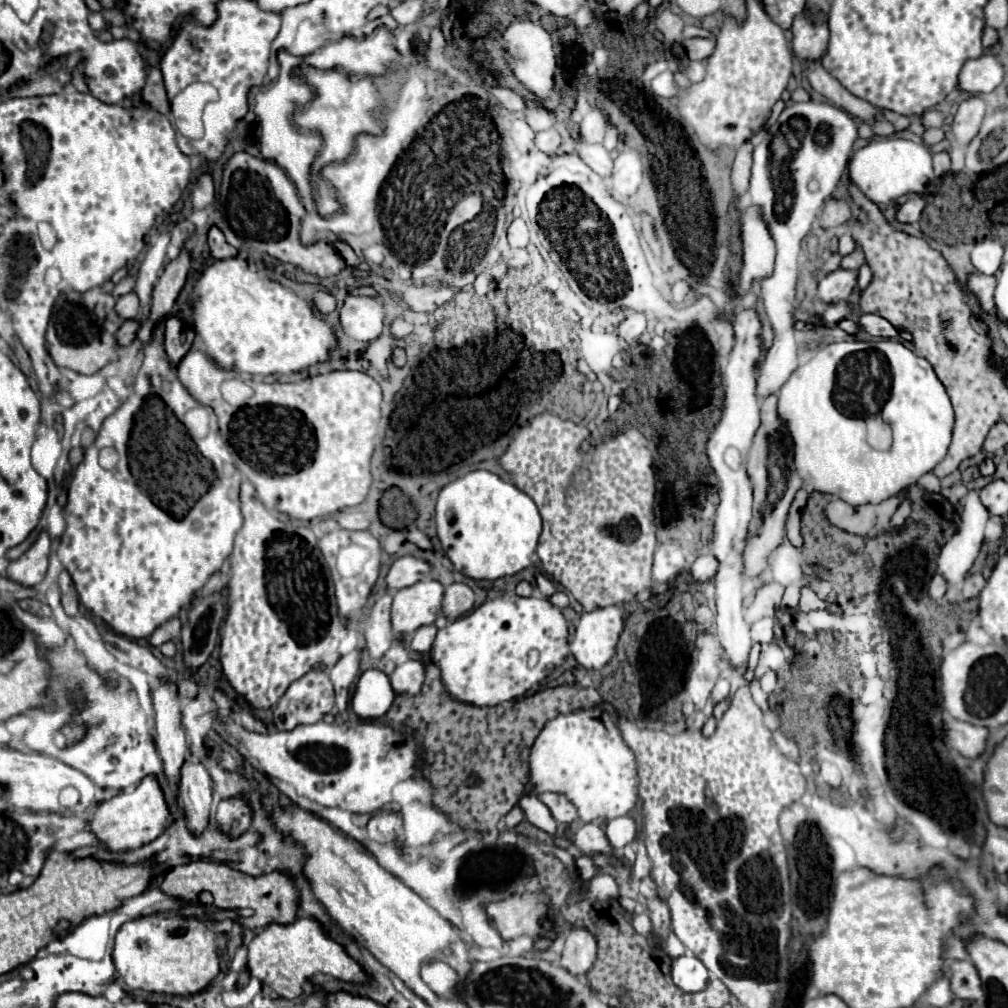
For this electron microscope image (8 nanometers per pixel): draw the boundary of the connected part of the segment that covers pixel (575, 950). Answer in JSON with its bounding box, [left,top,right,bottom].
[560,928,596,976]

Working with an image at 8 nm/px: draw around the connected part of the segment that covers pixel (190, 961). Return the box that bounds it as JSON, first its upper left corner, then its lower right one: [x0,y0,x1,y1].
[112,912,222,996]

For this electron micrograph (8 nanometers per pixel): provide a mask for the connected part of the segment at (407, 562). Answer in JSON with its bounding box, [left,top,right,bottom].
[386,556,430,590]

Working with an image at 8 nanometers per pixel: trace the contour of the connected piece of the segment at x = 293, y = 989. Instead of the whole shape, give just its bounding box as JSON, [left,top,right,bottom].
[246,918,370,998]

